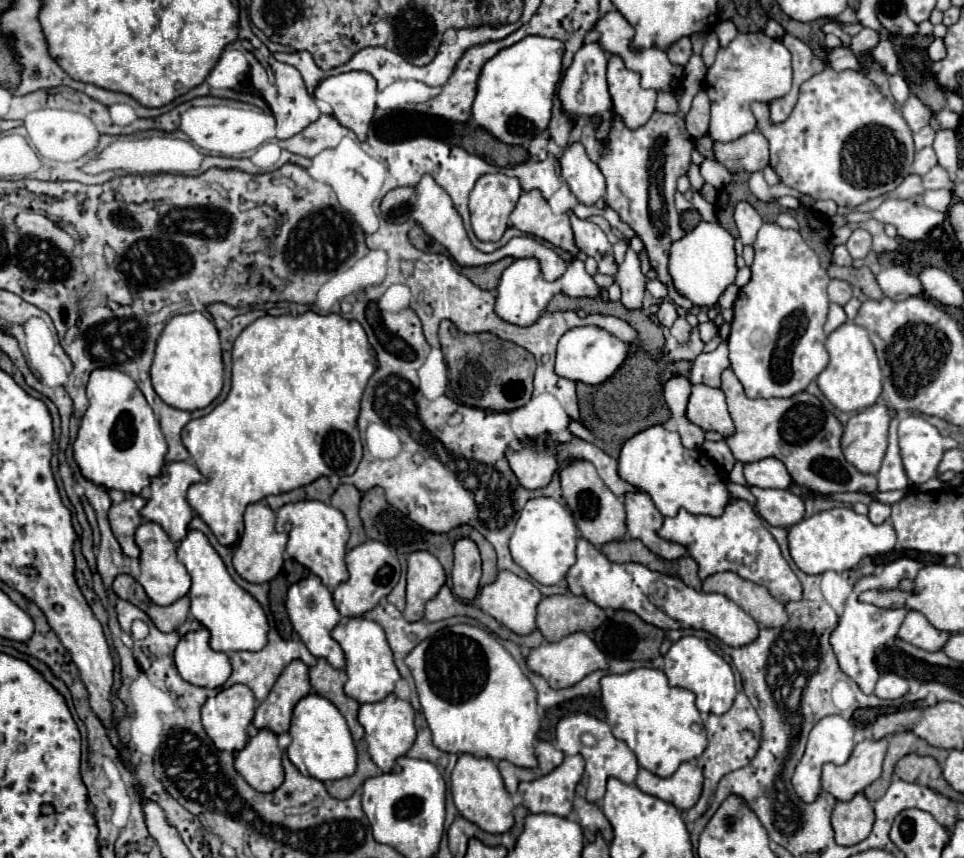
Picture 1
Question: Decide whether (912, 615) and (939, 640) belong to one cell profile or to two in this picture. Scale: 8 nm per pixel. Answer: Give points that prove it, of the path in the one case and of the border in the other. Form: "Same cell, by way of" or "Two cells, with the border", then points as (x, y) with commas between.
Same cell, by way of (925, 630)

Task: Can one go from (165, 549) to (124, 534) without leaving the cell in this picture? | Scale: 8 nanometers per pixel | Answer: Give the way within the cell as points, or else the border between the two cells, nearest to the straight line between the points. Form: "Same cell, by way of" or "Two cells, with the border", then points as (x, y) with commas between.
Two cells, with the border (136, 561), (139, 559), (140, 550), (137, 546), (137, 543), (135, 542), (134, 535), (137, 531), (137, 528), (144, 521)

